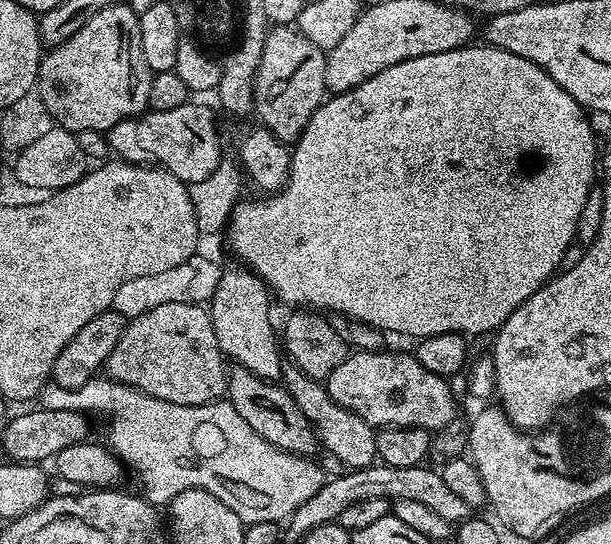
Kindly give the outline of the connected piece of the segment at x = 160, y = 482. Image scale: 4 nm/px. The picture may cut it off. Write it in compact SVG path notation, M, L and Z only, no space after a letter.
M96 378L85 382L85 386L80 388L62 388L54 382L48 382L41 393L41 404L42 407L49 410L69 410L70 412L81 412L84 414L96 412L97 415L104 416L107 419L107 439L105 439L107 448L115 453L128 469L131 467L135 471L136 478L143 483L142 495L150 504L156 506L170 505L171 500L177 498L177 494L196 488L197 490L205 490L209 494L213 494L213 498L221 498L221 502L225 502L225 506L229 506L229 510L233 510L233 514L237 514L244 525L257 522L283 522L286 521L288 516L292 516L295 513L297 506L301 506L301 502L309 502L309 498L313 498L313 494L317 494L321 490L325 479L322 467L314 459L306 456L294 456L291 452L275 448L269 442L265 442L265 438L261 438L255 433L245 422L245 418L241 418L241 414L237 414L237 410L233 410L230 402L216 402L214 404L202 404L201 406L177 406L173 402L161 402L161 398L147 396L144 392L139 392L135 388L119 384L116 380Z

